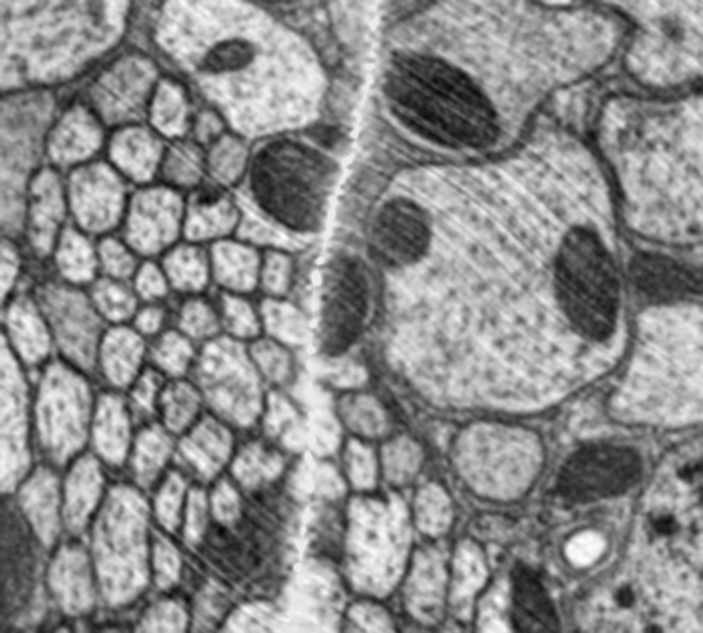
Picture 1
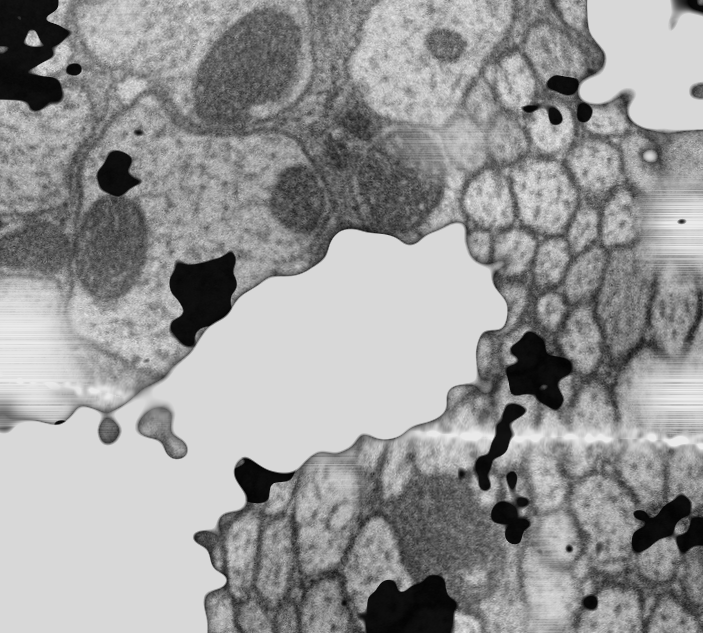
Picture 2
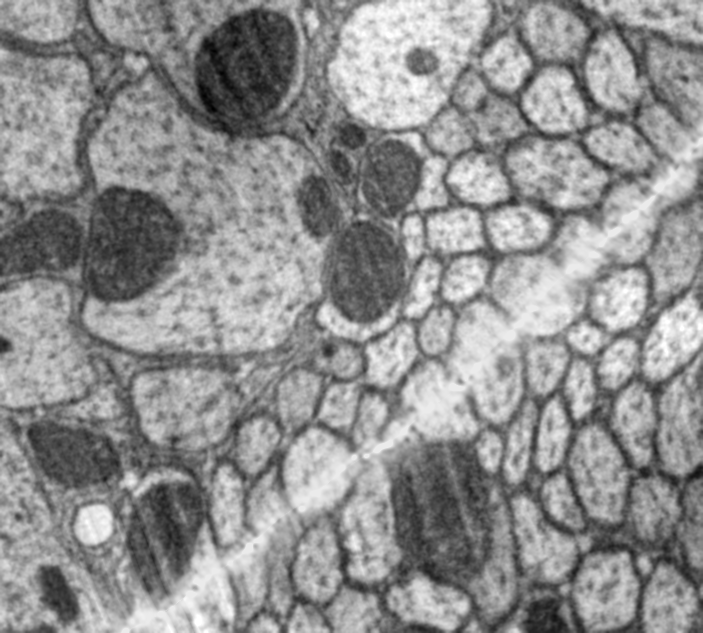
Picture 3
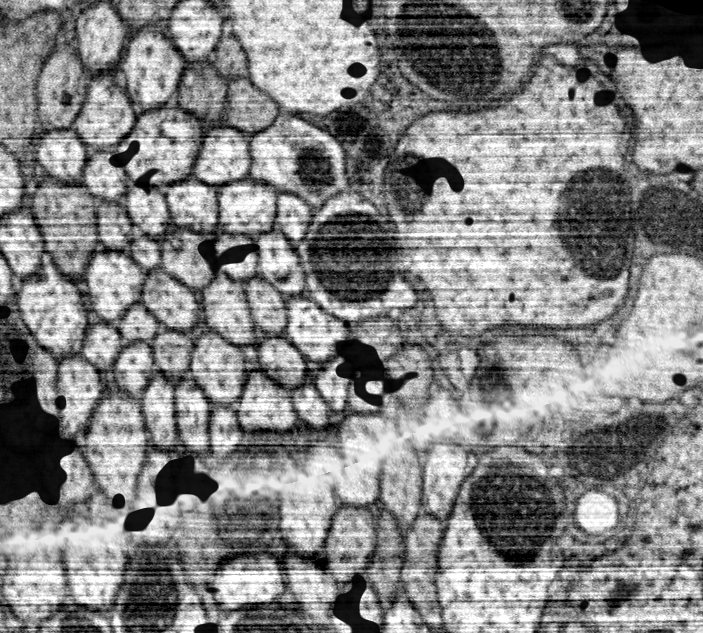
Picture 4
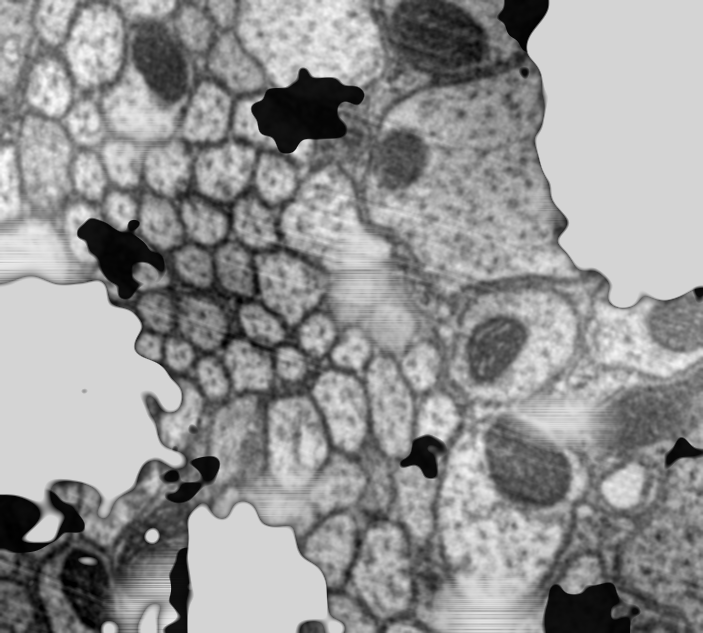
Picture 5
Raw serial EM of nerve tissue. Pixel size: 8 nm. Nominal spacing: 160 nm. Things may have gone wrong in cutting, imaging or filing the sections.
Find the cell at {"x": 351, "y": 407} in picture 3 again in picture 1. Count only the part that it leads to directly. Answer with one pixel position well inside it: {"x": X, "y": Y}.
{"x": 359, "y": 466}

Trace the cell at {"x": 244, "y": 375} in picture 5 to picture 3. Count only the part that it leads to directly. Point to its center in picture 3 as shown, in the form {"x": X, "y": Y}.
{"x": 450, "y": 417}

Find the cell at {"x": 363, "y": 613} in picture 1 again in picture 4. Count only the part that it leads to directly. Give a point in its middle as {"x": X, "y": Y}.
{"x": 349, "y": 545}

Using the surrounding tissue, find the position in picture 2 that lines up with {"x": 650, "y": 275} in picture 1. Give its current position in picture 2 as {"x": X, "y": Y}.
{"x": 43, "y": 261}

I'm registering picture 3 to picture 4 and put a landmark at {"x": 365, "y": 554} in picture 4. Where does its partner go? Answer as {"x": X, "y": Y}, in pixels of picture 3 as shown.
{"x": 307, "y": 541}

